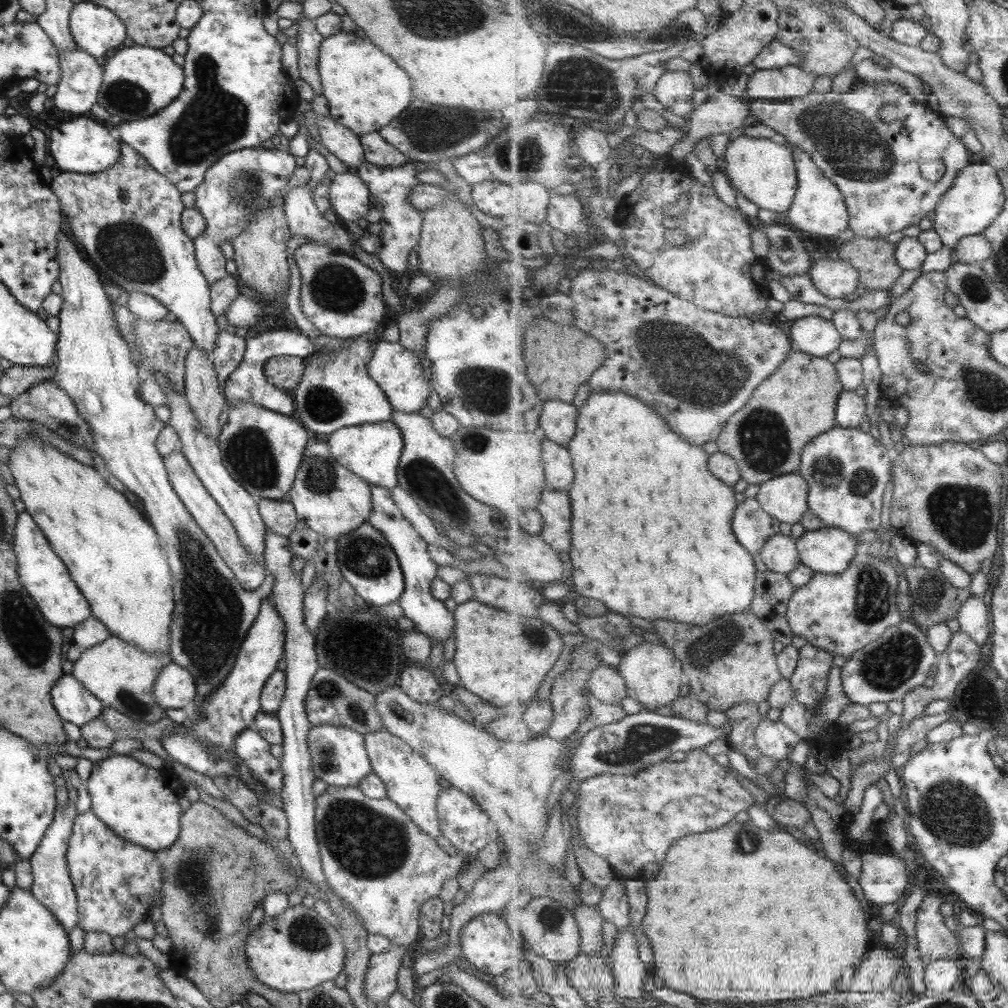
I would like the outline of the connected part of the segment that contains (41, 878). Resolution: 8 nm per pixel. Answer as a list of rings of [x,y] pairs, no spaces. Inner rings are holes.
[[[68,787],[67,789],[67,803],[63,806],[63,810],[57,808],[57,811],[53,813],[53,820],[51,820],[49,828],[45,830],[41,842],[35,848],[35,852],[28,859],[28,862],[32,875],[32,884],[29,890],[31,896],[49,910],[68,933],[77,924],[78,914],[76,895],[73,891],[73,884],[69,879],[69,873],[67,873],[67,865],[65,863],[65,852],[73,827],[72,823],[77,816],[77,812],[75,812],[77,794],[73,787]]]

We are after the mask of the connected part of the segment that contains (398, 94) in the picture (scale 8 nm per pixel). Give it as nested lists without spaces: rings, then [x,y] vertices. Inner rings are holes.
[[[340,31],[324,37],[318,48],[317,70],[330,117],[357,136],[378,131],[411,102],[407,74],[367,38],[361,39],[355,33]]]

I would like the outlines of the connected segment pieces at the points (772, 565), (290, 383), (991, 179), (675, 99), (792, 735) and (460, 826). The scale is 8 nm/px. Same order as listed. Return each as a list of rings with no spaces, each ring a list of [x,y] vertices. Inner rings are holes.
[[[776,534],[768,538],[760,550],[760,558],[769,570],[789,574],[802,564],[796,539],[785,534]]]
[[[277,356],[264,365],[264,379],[281,391],[290,392],[303,375],[303,358]]]
[[[986,162],[971,163],[957,175],[955,184],[944,194],[934,212],[933,228],[941,235],[943,244],[955,249],[964,236],[981,235],[992,226],[993,221],[1004,211],[1006,194],[998,170]]]
[[[667,71],[653,92],[656,100],[673,114],[690,116],[694,111],[695,84],[689,71]]]
[[[763,718],[756,730],[757,746],[773,760],[789,759],[789,755],[803,739],[783,721]]]
[[[453,786],[438,793],[436,814],[440,834],[447,838],[459,853],[463,852],[468,858],[475,857],[481,848],[485,848],[489,842],[497,842],[499,838],[497,829],[493,827],[493,822],[489,821],[489,817],[465,793]]]

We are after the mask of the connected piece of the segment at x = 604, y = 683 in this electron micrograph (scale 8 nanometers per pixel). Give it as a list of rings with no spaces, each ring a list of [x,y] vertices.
[[[601,665],[592,672],[588,680],[588,690],[607,704],[619,704],[628,696],[626,680],[616,667]]]

